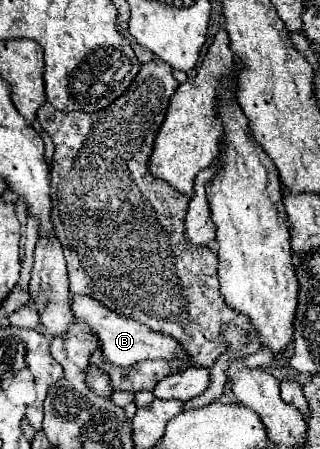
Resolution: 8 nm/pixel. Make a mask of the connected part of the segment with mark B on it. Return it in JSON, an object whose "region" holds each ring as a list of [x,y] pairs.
{"region":[[[73,296],[71,300],[71,308],[73,308],[73,316],[77,320],[83,320],[85,324],[89,324],[91,332],[99,338],[101,342],[101,350],[103,350],[103,356],[107,360],[111,360],[113,364],[117,366],[131,366],[131,364],[137,364],[141,360],[155,360],[155,358],[163,358],[163,360],[171,360],[171,358],[191,358],[187,356],[187,352],[177,344],[175,338],[171,336],[165,336],[165,334],[159,334],[159,332],[153,332],[151,328],[131,320],[131,318],[125,318],[125,316],[119,316],[111,310],[107,310],[107,306],[99,304],[97,300],[93,300],[91,296]]]}

